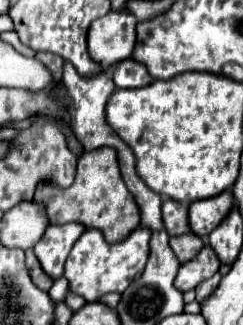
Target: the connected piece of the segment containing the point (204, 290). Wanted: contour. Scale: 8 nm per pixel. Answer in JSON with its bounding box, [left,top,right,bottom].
[196,273,222,303]

